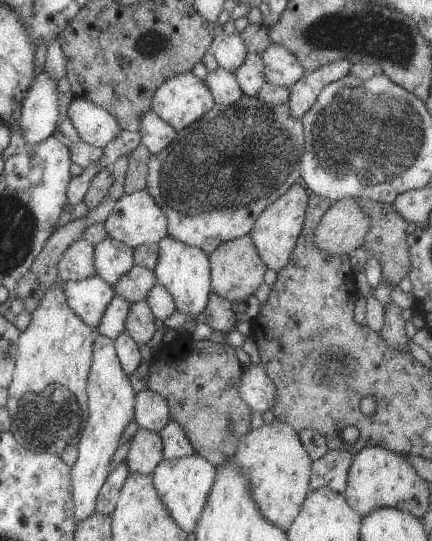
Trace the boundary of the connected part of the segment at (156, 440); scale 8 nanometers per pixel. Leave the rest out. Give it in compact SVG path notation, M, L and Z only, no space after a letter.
M139 428L130 439L124 463L129 472L141 475L151 474L153 468L163 459L162 441L157 432Z

